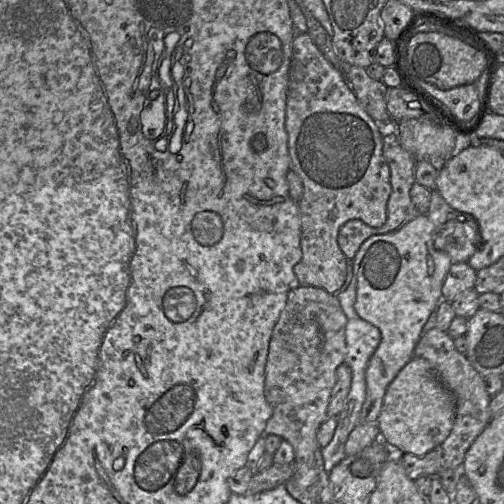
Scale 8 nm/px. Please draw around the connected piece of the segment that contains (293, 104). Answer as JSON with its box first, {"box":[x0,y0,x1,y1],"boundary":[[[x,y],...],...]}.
{"box":[286,33,391,294],"boundary":[[[308,33],[296,35],[292,43],[292,60],[289,73],[288,95],[286,105],[286,131],[288,136],[288,151],[290,156],[290,170],[294,170],[300,177],[303,185],[302,198],[297,202],[301,227],[301,250],[302,258],[294,266],[294,273],[300,286],[311,286],[322,288],[325,291],[336,294],[343,287],[347,278],[347,258],[339,248],[337,241],[340,228],[348,221],[358,219],[370,227],[379,228],[387,220],[387,202],[391,194],[390,169],[383,154],[383,136],[380,125],[365,111],[357,100],[350,84],[344,77],[342,71],[330,63],[317,48]]]}

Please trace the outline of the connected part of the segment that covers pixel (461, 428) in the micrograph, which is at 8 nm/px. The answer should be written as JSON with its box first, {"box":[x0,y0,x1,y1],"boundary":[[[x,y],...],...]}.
{"box":[414,327,491,472],"boundary":[[[434,327],[420,336],[414,348],[414,357],[427,360],[442,383],[455,398],[456,416],[448,437],[440,444],[443,454],[441,472],[462,465],[464,456],[491,420],[491,397],[484,387],[483,376],[473,367],[465,354],[458,352],[454,340],[445,331]]]}

